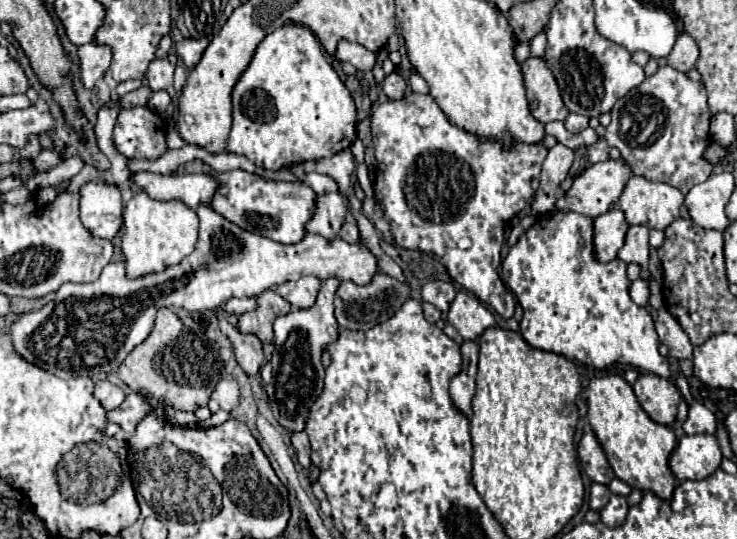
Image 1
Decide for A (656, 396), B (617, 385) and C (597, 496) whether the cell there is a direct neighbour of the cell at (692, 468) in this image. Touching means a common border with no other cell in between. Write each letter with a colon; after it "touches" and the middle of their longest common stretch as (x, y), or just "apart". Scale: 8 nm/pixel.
A: apart
B: touches (669, 460)
C: apart

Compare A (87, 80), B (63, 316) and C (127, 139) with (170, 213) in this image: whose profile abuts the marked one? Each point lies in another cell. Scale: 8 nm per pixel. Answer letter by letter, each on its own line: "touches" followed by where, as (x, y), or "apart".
A: apart
B: touches (166, 267)
C: apart

